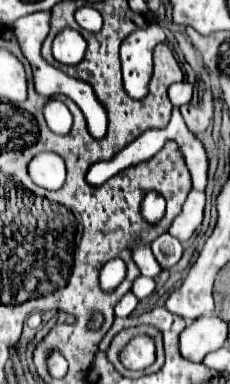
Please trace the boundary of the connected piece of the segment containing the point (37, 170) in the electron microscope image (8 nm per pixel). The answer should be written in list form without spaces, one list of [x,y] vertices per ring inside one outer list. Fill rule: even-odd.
[[[38,153],[28,163],[28,175],[38,187],[58,191],[66,179],[64,159],[56,153]]]

